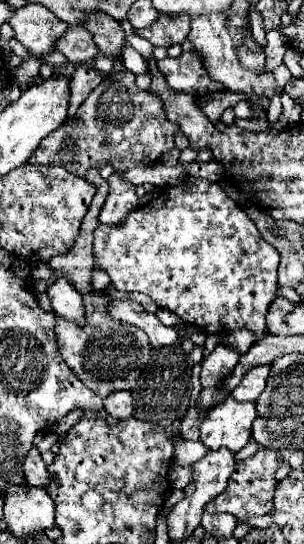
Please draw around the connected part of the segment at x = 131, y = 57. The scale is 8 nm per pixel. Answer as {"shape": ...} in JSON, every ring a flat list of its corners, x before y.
{"shape":[[130,45,122,47,122,55,124,55,124,65,130,73,134,73,134,75,148,75,150,73,148,61,136,49,132,49]]}

